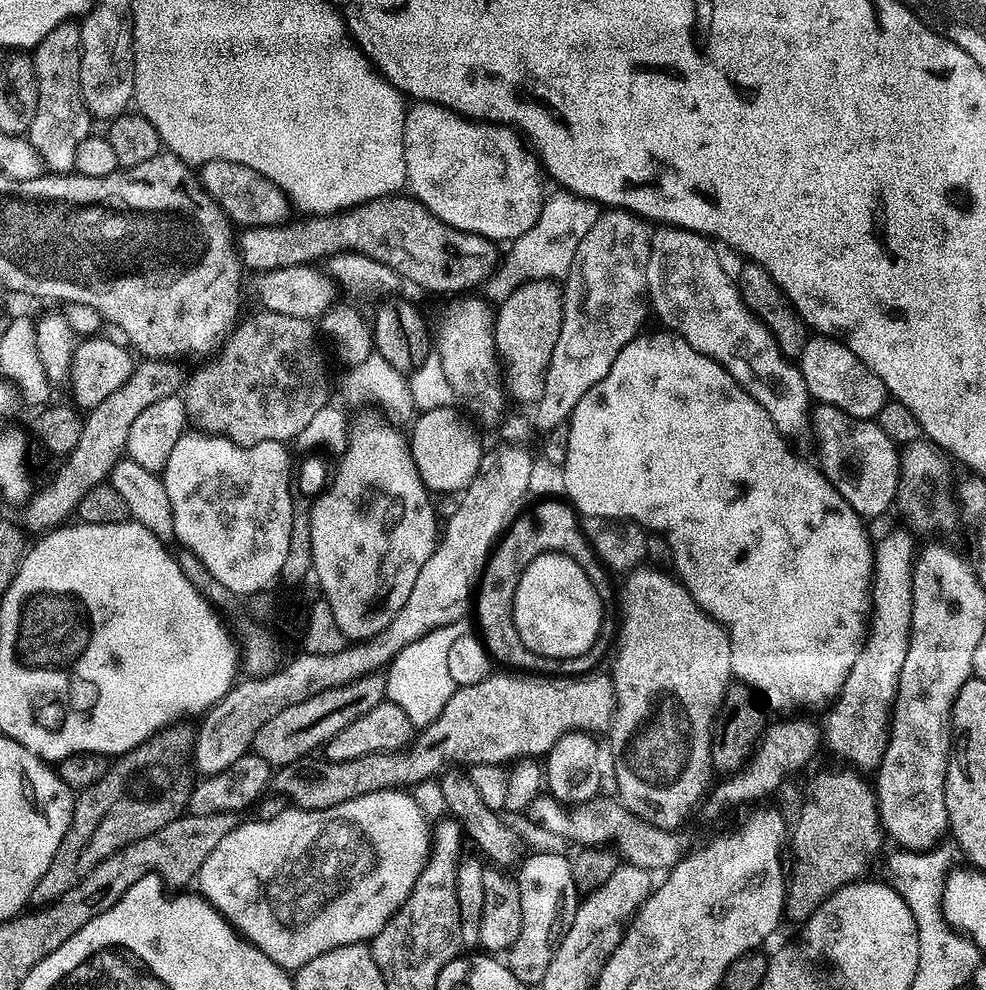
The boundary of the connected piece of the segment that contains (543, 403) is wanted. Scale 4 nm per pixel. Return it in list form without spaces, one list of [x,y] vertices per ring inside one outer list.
[[[607,209],[597,218],[588,234],[582,238],[575,256],[573,266],[564,280],[564,304],[562,329],[558,334],[558,343],[550,358],[546,378],[542,386],[542,398],[534,405],[535,427],[547,430],[565,423],[571,417],[574,406],[582,402],[582,394],[590,390],[614,366],[614,358],[628,345],[633,337],[639,335],[641,324],[648,315],[648,283],[646,282],[646,265],[649,262],[651,231],[647,223],[635,213],[625,209]]]

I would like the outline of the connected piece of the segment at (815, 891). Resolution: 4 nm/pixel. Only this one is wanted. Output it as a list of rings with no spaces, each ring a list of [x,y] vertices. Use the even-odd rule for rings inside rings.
[[[855,771],[824,772],[812,786],[808,802],[801,806],[796,829],[791,829],[790,844],[801,852],[804,872],[787,885],[784,911],[787,919],[803,922],[822,906],[830,894],[865,875],[868,859],[882,840],[880,811],[876,809],[876,793]]]

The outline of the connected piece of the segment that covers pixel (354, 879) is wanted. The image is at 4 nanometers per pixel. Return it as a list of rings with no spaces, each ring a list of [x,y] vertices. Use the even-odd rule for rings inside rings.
[[[389,790],[386,792],[375,792],[374,794],[362,794],[358,798],[353,800],[347,800],[342,802],[338,806],[330,806],[326,810],[306,810],[305,808],[298,808],[295,806],[288,806],[282,814],[278,814],[276,818],[270,818],[269,820],[259,820],[257,818],[251,818],[245,822],[237,823],[234,830],[230,830],[230,834],[226,834],[226,838],[222,838],[222,842],[218,842],[218,846],[214,846],[214,850],[210,850],[210,858],[206,858],[206,862],[202,862],[200,872],[195,878],[195,883],[200,884],[198,888],[199,895],[203,896],[204,899],[209,900],[210,903],[223,906],[222,911],[224,917],[227,918],[229,924],[244,937],[245,940],[249,940],[254,947],[258,950],[262,950],[266,954],[266,958],[271,960],[279,959],[280,963],[288,966],[291,965],[293,969],[301,968],[306,966],[306,962],[310,962],[314,958],[318,958],[318,954],[326,954],[326,950],[334,950],[338,946],[350,946],[351,944],[358,944],[361,942],[371,941],[373,936],[380,933],[380,930],[384,923],[386,923],[391,916],[394,915],[400,909],[400,906],[404,904],[406,898],[412,892],[412,887],[416,884],[417,877],[420,876],[421,869],[424,868],[424,862],[427,859],[427,854],[430,850],[430,824],[424,821],[424,812],[416,805],[416,800],[412,796],[407,796],[409,793],[404,790]]]

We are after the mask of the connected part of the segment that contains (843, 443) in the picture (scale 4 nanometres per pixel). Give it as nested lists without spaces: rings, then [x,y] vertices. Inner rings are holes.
[[[817,403],[811,409],[810,419],[814,444],[820,447],[818,467],[826,479],[836,487],[838,494],[842,494],[842,498],[846,498],[846,502],[850,502],[850,506],[860,517],[871,518],[885,515],[893,507],[896,498],[900,473],[900,454],[897,444],[890,438],[886,438],[886,433],[878,427],[875,419],[854,418],[838,406]]]

